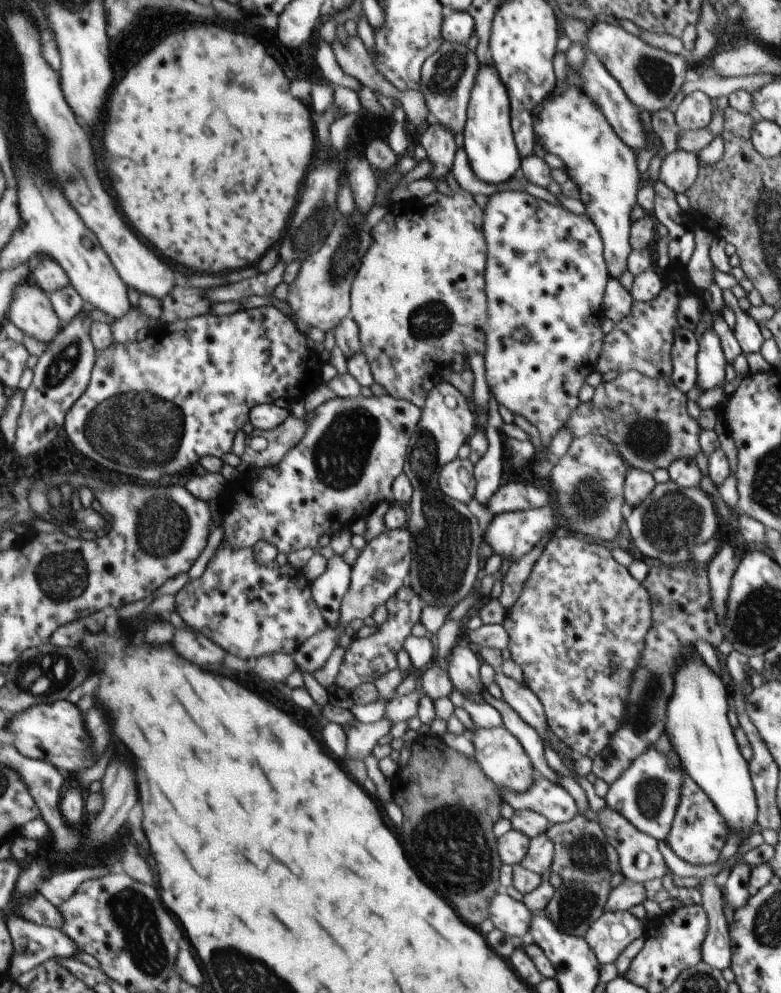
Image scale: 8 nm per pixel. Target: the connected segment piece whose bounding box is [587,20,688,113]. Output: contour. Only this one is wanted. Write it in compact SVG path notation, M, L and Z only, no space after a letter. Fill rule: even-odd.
M589 21L587 31L587 45L593 54L597 54L599 62L607 73L619 84L625 97L631 102L640 113L643 110L647 112L657 112L661 108L667 108L673 96L680 91L681 84L684 82L685 71L688 64L681 55L666 53L663 50L647 46L639 37L635 37L625 32L621 26L614 26L602 21Z

